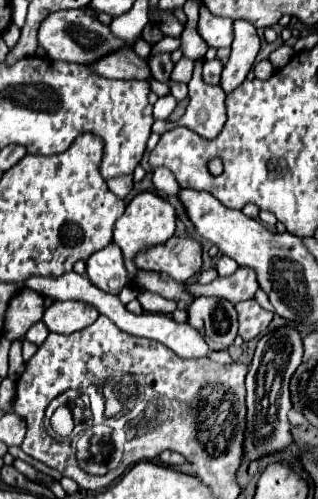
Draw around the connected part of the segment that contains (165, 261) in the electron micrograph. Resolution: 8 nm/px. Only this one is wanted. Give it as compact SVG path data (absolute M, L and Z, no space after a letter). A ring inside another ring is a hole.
M171 237L165 245L140 251L134 263L139 269L159 271L185 283L201 269L201 245L195 239Z

